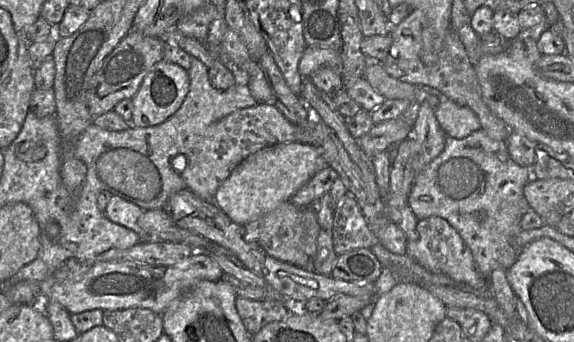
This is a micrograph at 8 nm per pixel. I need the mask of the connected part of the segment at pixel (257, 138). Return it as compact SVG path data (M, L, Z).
M272 103L239 109L212 123L198 136L194 146L185 154L185 168L178 172L187 189L201 200L214 199L219 186L249 155L273 145L299 142L313 144L315 134L288 121Z

